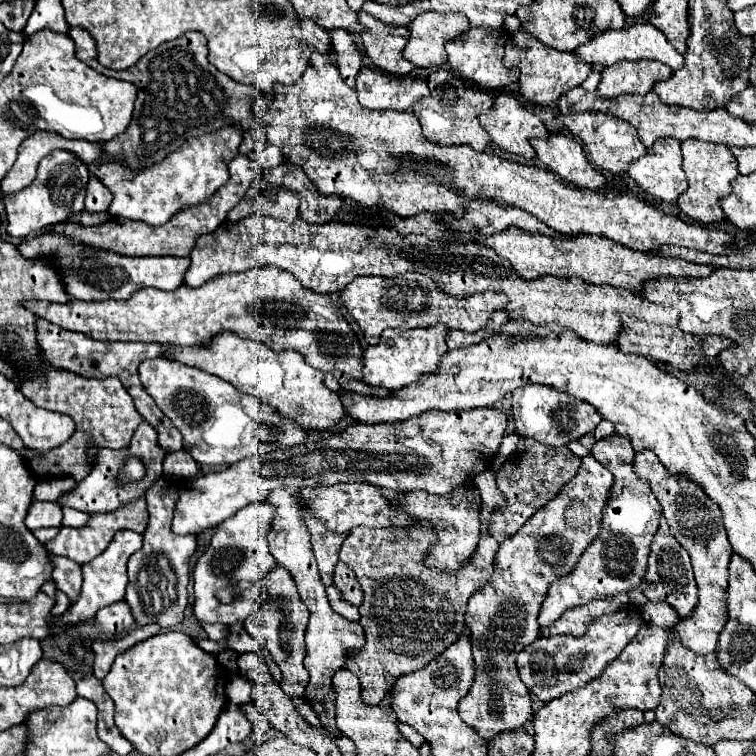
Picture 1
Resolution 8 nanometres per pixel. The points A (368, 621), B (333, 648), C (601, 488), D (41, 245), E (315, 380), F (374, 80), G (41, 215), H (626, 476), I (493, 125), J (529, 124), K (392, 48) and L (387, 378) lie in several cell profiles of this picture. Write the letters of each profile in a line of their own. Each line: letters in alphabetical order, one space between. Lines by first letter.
A
B
C
D
E
F
G
H
I J
K
L

